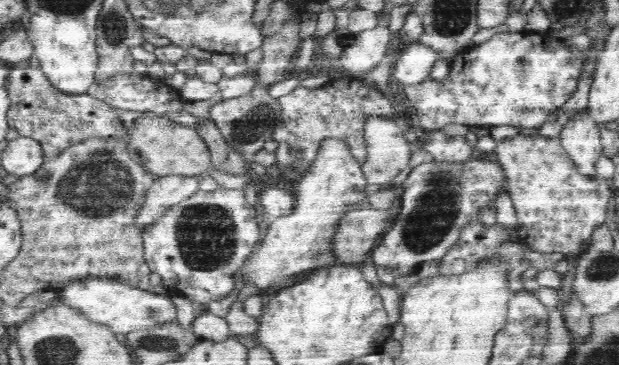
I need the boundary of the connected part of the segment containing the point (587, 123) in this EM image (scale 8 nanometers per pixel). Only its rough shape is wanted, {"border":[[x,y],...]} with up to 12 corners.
{"border":[[582,111],[562,122],[559,141],[583,176],[602,180],[599,124]]}

